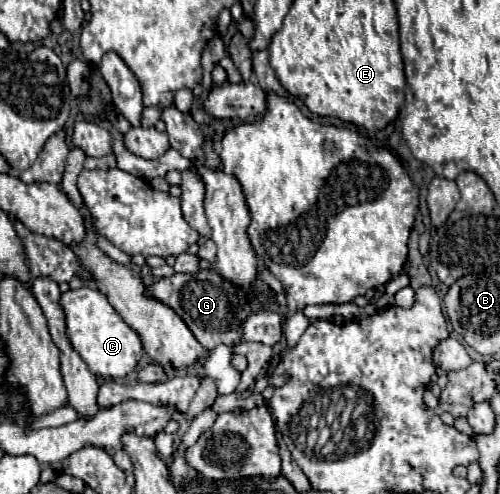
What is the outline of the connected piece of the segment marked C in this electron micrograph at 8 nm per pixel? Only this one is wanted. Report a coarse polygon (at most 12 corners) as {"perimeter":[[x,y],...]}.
{"perimeter":[[99,289],[61,295],[89,371],[125,377],[143,341]]}

